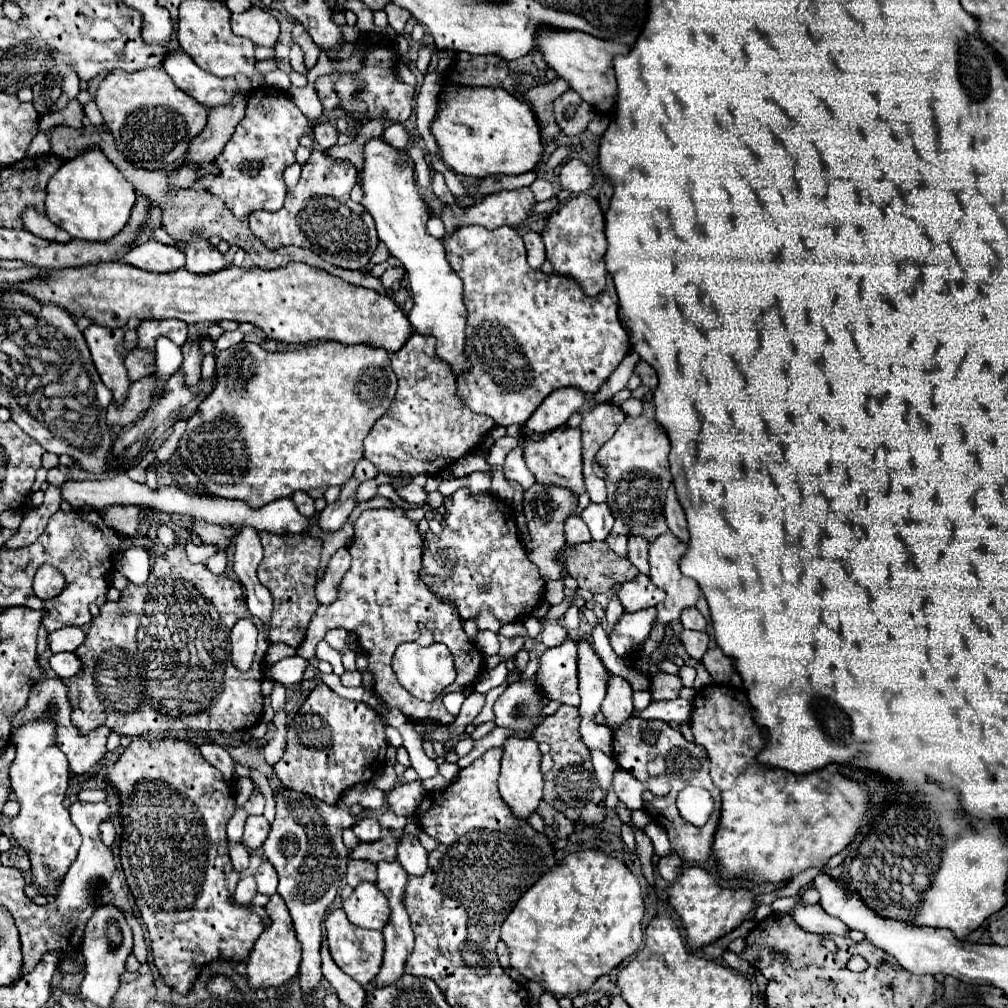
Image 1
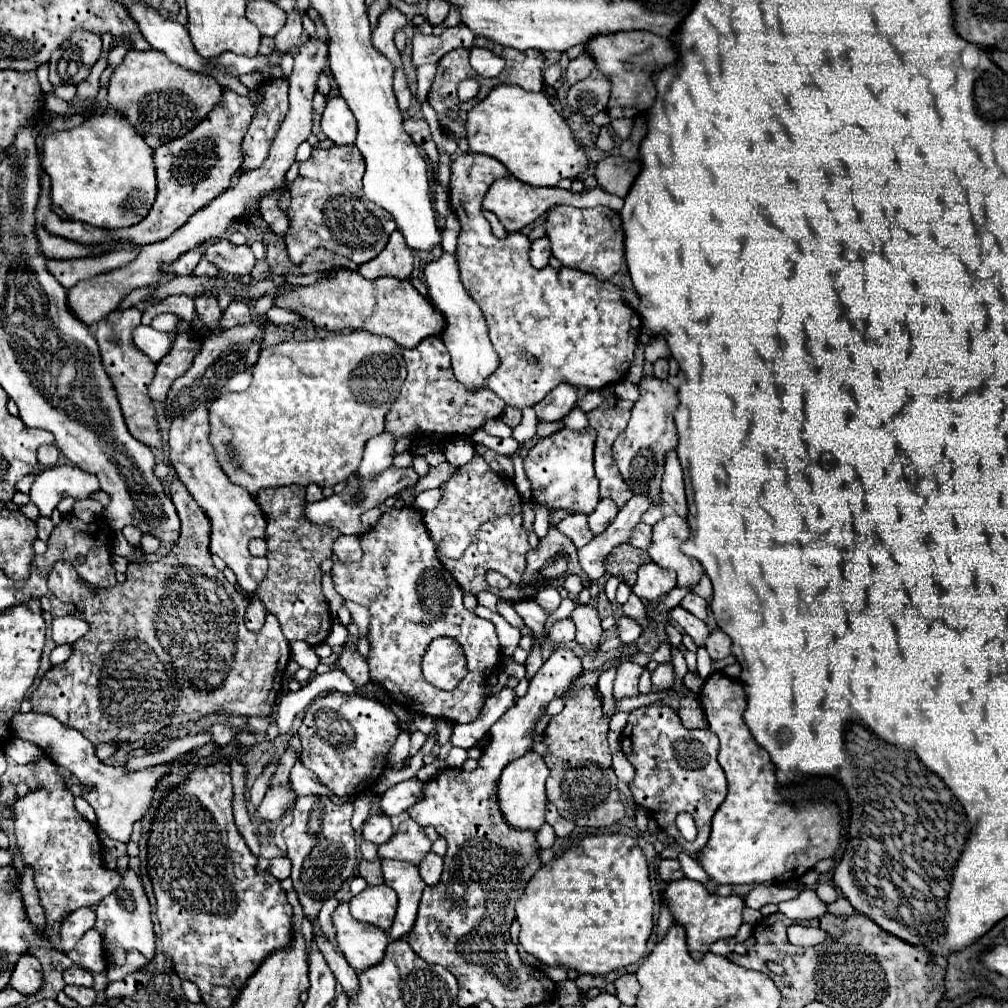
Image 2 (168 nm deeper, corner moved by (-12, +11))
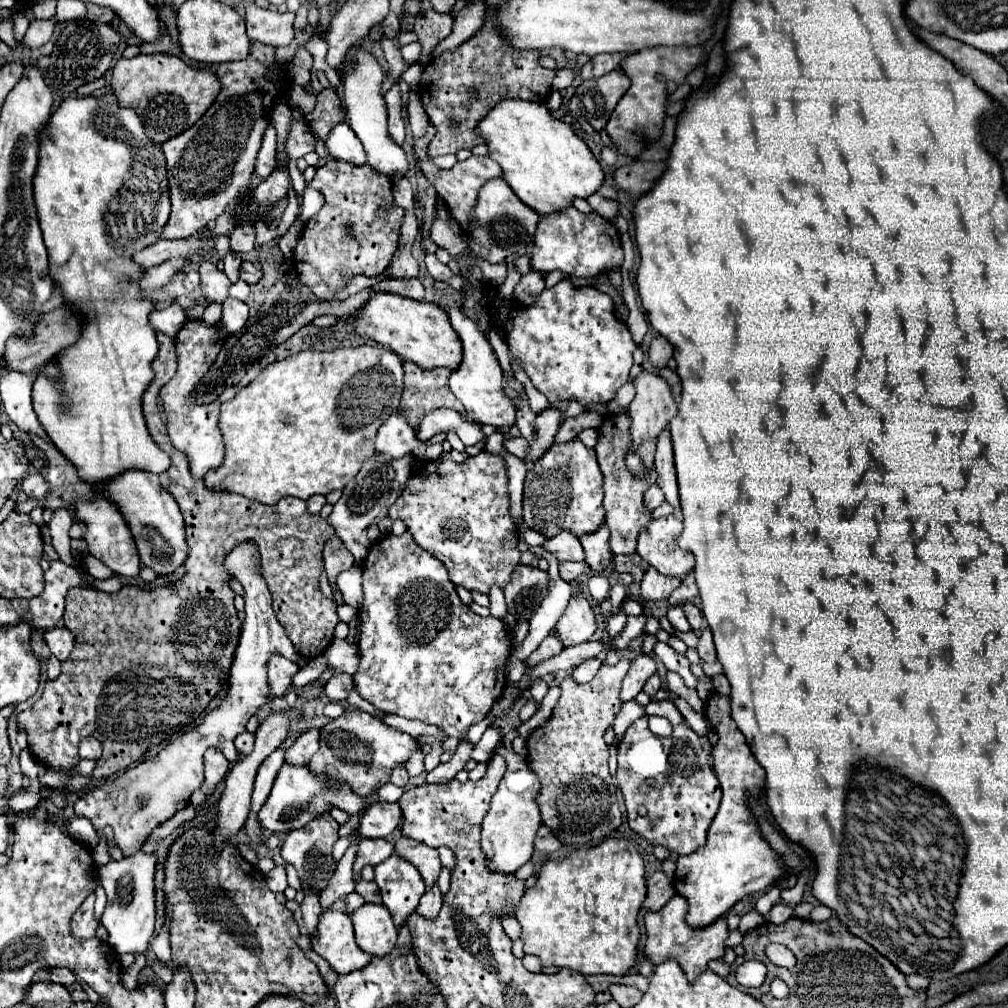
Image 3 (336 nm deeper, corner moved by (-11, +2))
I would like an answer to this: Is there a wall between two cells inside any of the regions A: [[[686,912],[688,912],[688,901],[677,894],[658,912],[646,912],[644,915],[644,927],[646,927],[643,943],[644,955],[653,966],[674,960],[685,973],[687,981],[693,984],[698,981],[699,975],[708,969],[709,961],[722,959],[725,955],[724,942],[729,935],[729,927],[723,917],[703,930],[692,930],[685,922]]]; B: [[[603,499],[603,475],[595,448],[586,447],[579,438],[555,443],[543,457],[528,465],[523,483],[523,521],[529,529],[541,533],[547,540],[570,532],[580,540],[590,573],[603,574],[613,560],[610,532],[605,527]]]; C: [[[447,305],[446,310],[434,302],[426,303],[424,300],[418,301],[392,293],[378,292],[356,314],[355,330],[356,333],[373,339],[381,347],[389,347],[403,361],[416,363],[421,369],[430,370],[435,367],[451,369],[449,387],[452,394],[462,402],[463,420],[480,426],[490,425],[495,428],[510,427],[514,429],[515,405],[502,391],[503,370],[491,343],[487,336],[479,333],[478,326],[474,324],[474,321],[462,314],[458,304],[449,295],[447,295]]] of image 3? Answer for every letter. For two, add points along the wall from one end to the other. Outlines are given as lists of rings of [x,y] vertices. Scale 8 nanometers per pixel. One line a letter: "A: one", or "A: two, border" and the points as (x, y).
A: one
B: two, border (604, 524), (596, 531), (589, 532), (579, 538)
C: two, border (447, 310), (450, 324), (461, 340), (462, 346), (461, 362), (452, 371)

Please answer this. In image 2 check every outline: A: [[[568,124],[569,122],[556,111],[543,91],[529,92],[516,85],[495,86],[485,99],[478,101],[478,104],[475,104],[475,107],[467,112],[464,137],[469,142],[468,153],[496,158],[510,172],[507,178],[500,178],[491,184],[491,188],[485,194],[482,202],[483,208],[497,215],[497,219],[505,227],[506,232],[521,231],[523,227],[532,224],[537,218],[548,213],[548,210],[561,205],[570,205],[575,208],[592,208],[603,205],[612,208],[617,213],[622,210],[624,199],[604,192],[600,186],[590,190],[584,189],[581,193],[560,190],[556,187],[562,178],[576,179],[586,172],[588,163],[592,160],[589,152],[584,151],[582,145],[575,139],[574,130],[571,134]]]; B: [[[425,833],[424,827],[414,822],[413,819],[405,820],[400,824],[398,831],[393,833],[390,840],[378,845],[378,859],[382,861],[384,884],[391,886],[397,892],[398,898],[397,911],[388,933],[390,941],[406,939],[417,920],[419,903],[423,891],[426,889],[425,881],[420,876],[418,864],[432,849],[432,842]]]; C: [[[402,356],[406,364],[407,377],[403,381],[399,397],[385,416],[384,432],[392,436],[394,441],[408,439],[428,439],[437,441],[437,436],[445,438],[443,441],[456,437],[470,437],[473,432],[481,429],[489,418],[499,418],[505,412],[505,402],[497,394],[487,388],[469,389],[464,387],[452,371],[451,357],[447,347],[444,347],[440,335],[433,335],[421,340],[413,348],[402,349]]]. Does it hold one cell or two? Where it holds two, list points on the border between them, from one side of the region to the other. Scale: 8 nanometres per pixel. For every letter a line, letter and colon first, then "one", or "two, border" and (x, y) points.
A: two, border (510, 175), (512, 174), (532, 185), (555, 187)
B: two, border (381, 860), (383, 858), (391, 858), (409, 861), (417, 865)
C: one

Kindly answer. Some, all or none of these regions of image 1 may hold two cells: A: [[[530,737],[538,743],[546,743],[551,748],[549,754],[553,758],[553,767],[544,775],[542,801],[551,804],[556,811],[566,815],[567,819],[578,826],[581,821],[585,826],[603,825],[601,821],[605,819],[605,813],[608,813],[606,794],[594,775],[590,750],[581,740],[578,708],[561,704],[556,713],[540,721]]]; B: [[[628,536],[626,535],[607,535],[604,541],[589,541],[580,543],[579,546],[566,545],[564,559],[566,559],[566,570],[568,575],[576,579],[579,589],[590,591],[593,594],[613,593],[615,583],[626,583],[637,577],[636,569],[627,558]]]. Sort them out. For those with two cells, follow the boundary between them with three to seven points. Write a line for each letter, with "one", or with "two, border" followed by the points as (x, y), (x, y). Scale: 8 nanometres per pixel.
A: one
B: two, border (606, 540), (606, 544), (613, 551), (626, 558)

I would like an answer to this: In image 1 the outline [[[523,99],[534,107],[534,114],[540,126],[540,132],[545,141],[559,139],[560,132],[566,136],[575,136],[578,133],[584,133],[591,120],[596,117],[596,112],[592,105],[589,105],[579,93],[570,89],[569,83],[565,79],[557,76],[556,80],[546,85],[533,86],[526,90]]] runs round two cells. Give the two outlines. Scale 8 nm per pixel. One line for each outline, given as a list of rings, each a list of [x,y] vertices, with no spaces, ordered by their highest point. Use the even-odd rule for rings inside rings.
[[[557,76],[556,80],[551,83],[538,84],[529,88],[522,96],[528,104],[534,107],[533,110],[540,126],[540,132],[547,142],[559,139],[561,129],[554,115],[554,102],[568,89],[570,89],[569,83]]]
[[[568,89],[555,99],[554,115],[566,137],[584,133],[590,121],[596,117],[596,112],[592,105],[579,96],[579,93]]]

